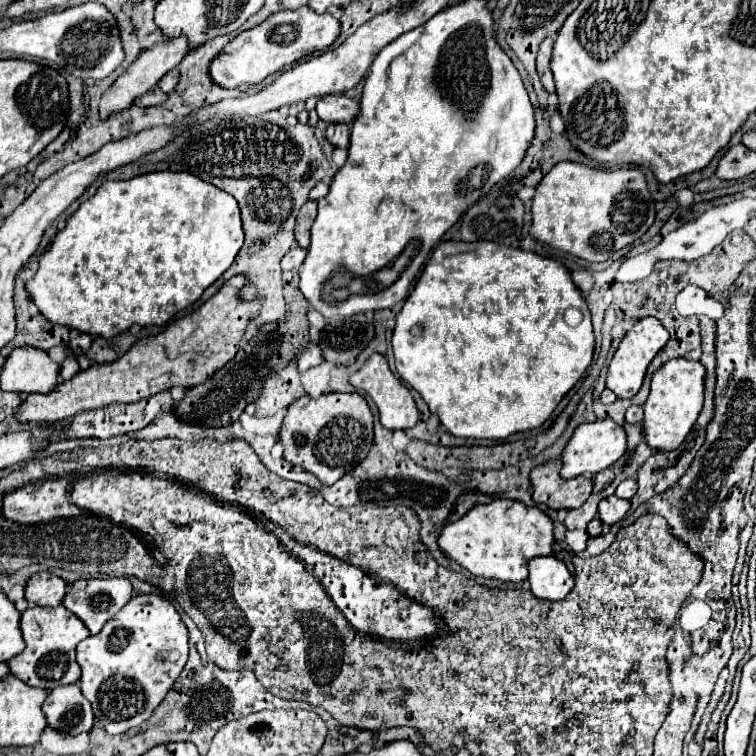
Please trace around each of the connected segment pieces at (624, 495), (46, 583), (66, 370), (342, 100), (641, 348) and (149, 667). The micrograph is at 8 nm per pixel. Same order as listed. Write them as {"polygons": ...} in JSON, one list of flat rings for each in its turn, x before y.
{"polygons":[[[634,479,622,481,622,483,618,485,618,489,614,491,614,495,620,497,620,499,632,499,634,493,636,493,636,481,634,481]],[[50,571,34,573,26,581,24,595,30,605,56,607,62,603,64,595,66,595,66,583]],[[66,357,64,362,61,364,60,376,63,380,68,380,74,377,80,371,79,362,74,357]],[[326,95,316,103,316,113,326,123,346,123,352,125,360,113,360,105,346,95]],[[644,317,638,319,632,329,626,333,626,337,620,341,610,365,608,365,608,375,606,375,606,387,612,389,620,399,630,399,634,397,644,381,644,373,646,367,650,365,650,361,654,359,654,355,668,343,670,333,664,329,664,325,654,319,654,317]],[[156,593,132,597,114,617,108,621,98,635,90,635,76,647,76,661,82,669,80,687,92,703,94,717,108,733,124,733,146,721,160,705,164,695,178,679,188,659,188,629,182,623,178,611,166,597]]]}

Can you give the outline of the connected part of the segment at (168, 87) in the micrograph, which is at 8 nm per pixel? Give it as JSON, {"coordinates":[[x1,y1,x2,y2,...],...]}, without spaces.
{"coordinates":[[172,69,172,71,168,71,168,73,160,79,158,87,160,87,164,93,170,93,170,91,178,85,178,81,180,81,180,73,178,73,178,69]]}

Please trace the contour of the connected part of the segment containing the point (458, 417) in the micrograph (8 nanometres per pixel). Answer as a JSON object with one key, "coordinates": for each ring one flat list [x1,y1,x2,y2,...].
{"coordinates":[[442,241,432,251,432,257,426,263,414,291,410,293,402,311,396,317,392,347,394,347,398,375,422,395,430,411,440,417,440,423,446,427,448,433,456,437,474,437,474,439,506,439,512,433,540,427,552,415,562,397,576,385,576,381,588,369,594,353,594,331,592,331,588,305,580,289,574,285,570,271,560,261,550,257,540,257,532,251,524,251,518,247,504,247,492,241,474,243,472,251,460,253,460,241]]}

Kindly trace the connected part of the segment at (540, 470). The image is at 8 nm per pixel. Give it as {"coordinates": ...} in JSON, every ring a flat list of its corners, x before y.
{"coordinates":[[548,461,532,469,532,499,550,509,578,509,592,493,592,481,586,477,562,479,558,473,562,461]]}

